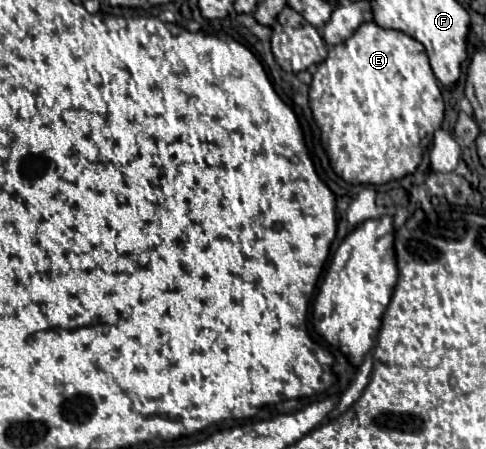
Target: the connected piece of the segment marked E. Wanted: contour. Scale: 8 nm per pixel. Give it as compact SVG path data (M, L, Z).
M363 22L345 42L329 48L329 56L317 66L317 72L312 76L309 104L313 118L321 128L331 166L349 184L377 186L411 174L433 140L435 128L443 122L441 88L437 86L423 44L399 30L381 28L375 22Z

